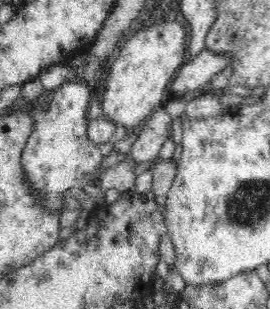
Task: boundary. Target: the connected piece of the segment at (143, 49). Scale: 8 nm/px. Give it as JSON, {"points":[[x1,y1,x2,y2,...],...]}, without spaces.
{"points":[[160,21,146,28,140,28,133,34,125,45,117,51,119,56,113,62,113,70,107,76,107,92,103,96,103,112,109,116,109,119,124,127,135,126,141,120,145,120,153,111,160,108,165,98,165,86,175,78,175,72,179,70,189,60,187,39,187,28,178,21]]}

